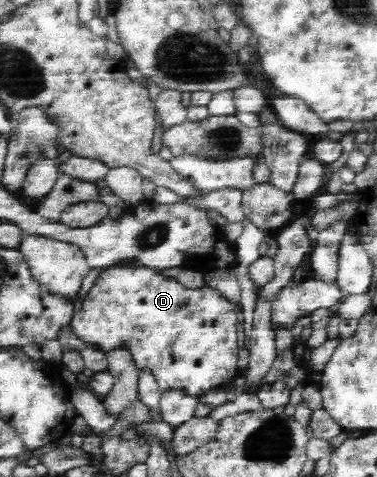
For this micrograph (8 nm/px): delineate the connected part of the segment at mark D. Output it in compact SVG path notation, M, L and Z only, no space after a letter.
M119 265L107 268L97 276L78 305L70 324L73 334L80 341L104 355L122 349L129 352L137 373L149 371L158 382L161 394L179 390L198 399L215 391L215 388L224 388L238 374L237 322L234 303L212 287L186 288L159 270L146 266Z

